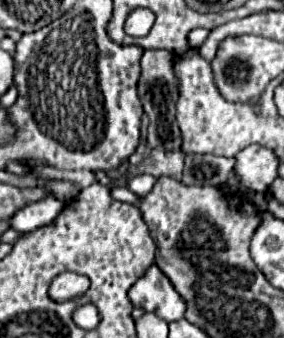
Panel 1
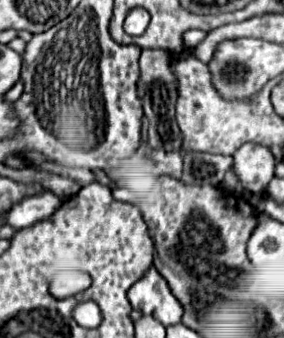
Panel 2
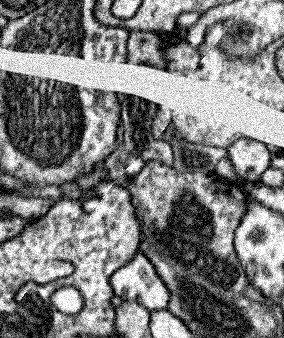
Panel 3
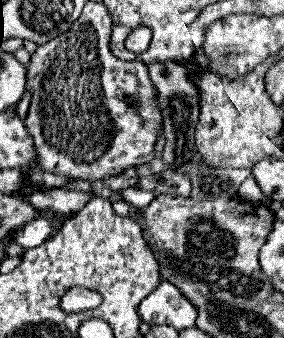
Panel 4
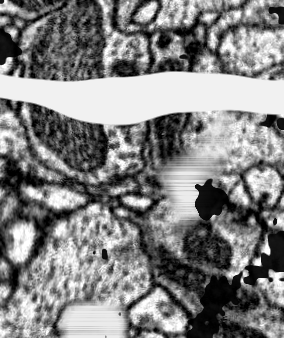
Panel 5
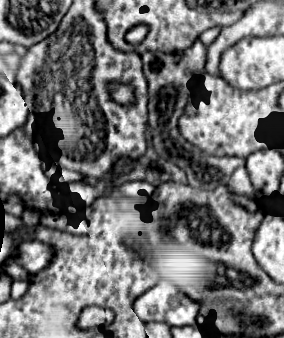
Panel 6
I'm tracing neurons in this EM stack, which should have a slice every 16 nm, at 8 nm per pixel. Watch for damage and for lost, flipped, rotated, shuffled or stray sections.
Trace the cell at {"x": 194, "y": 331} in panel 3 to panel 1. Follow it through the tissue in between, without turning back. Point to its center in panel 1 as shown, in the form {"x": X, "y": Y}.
{"x": 203, "y": 242}

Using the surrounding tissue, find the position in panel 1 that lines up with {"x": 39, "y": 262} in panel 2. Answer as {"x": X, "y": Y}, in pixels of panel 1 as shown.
{"x": 39, "y": 265}

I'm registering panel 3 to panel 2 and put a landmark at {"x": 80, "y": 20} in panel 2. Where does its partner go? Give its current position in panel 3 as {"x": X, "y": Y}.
{"x": 60, "y": 5}

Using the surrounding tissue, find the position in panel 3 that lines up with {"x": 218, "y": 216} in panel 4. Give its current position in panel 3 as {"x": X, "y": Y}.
{"x": 198, "y": 190}

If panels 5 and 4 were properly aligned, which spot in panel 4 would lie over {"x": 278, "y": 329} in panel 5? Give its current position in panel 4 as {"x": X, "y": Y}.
{"x": 281, "y": 314}

